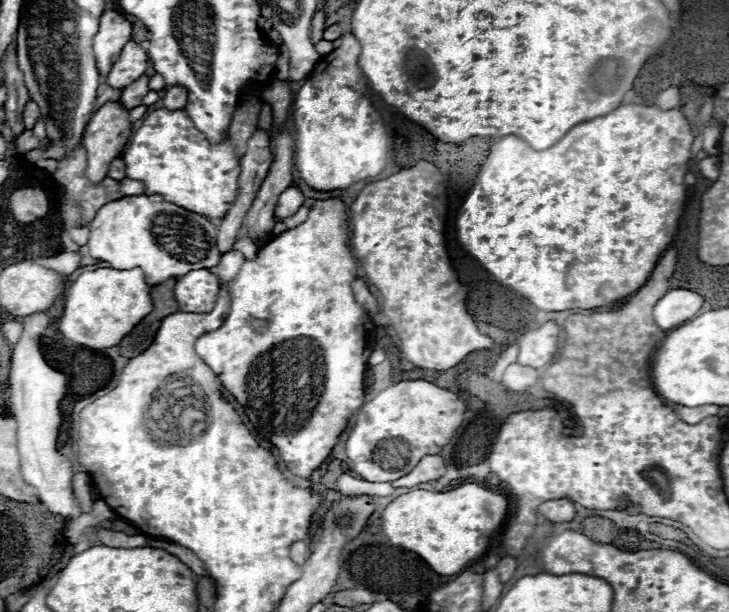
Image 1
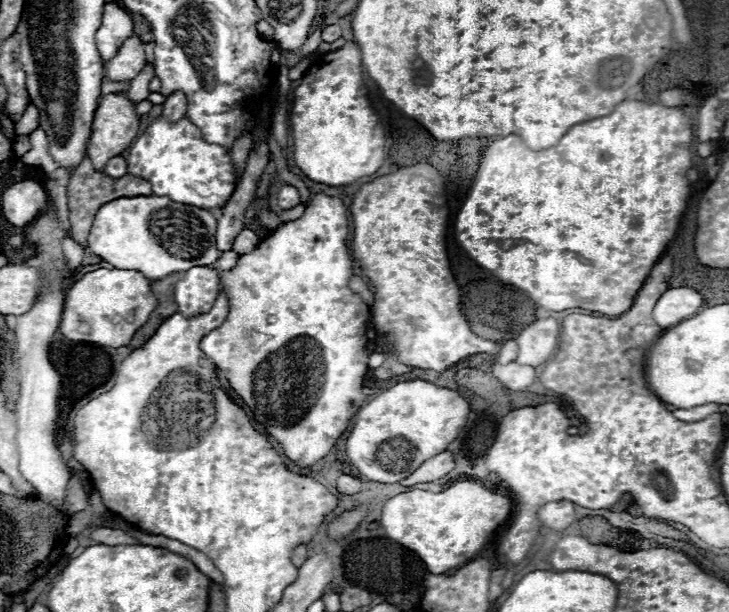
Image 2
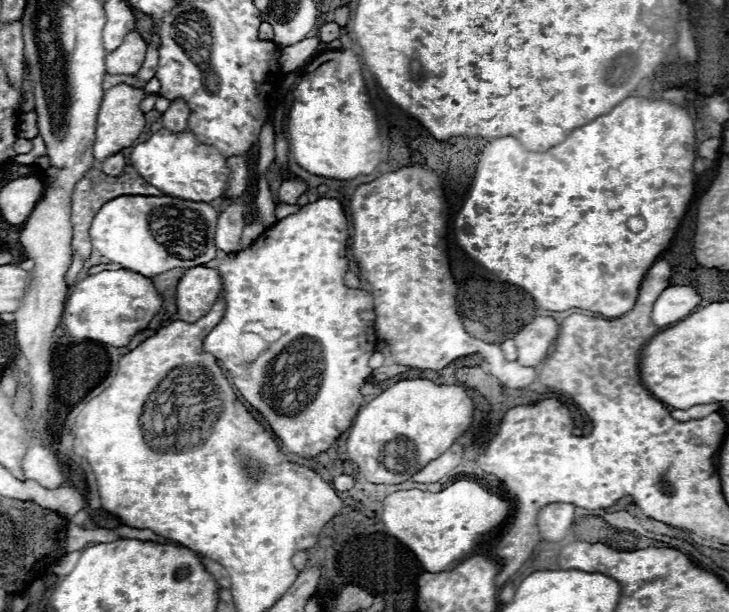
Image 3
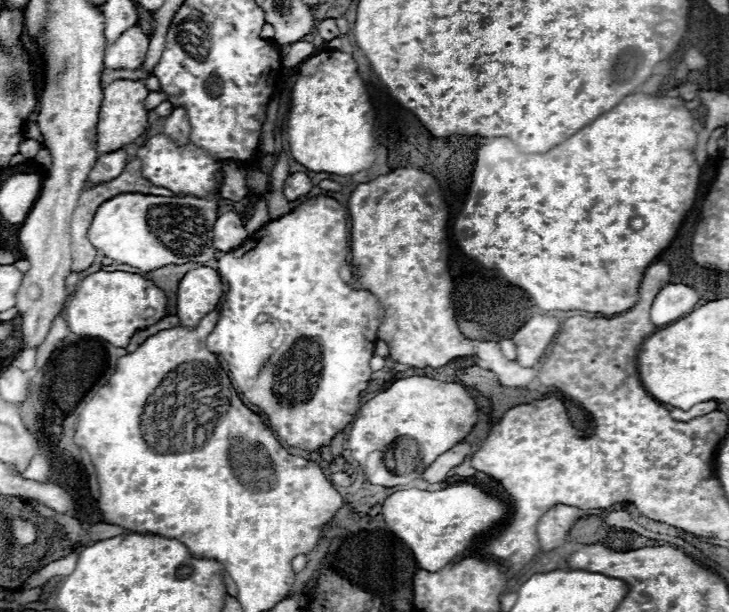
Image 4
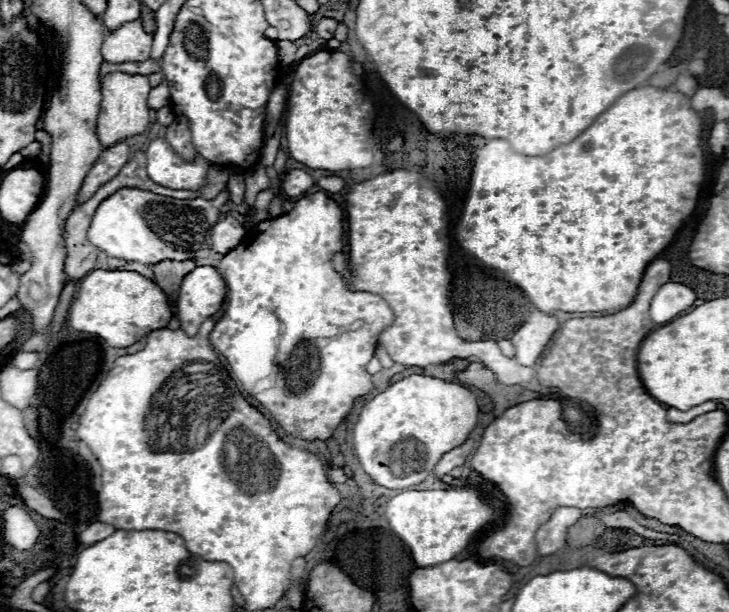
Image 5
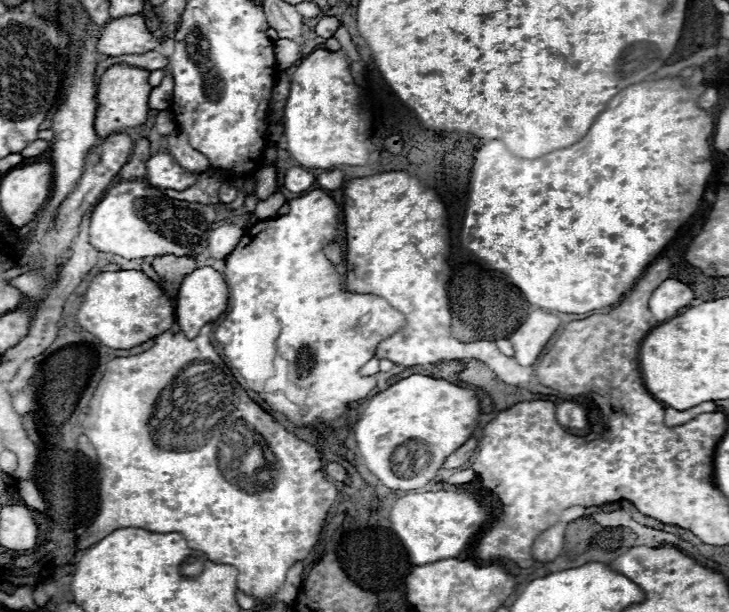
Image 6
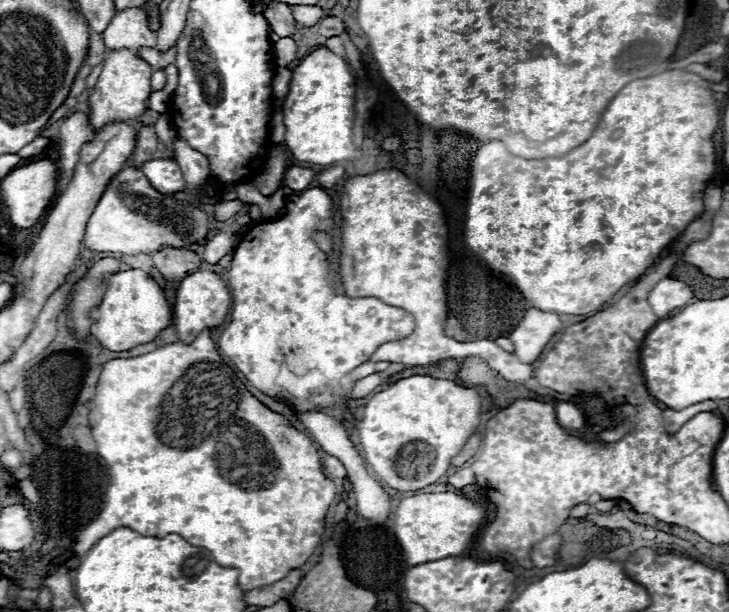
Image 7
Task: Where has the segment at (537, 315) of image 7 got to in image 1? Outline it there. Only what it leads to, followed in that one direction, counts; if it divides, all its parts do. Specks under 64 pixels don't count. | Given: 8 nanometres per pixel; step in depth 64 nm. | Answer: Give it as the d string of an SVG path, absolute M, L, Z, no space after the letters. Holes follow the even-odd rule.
M546 322L518 338L518 362L522 366L544 368L558 352L560 326L556 322Z

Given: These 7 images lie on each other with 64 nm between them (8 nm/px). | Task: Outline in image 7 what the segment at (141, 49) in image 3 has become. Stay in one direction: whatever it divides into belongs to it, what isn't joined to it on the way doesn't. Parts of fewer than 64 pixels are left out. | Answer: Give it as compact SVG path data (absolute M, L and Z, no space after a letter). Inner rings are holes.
M142 8L118 12L102 32L102 38L104 46L110 50L140 50L156 46L156 36L148 28L148 16Z

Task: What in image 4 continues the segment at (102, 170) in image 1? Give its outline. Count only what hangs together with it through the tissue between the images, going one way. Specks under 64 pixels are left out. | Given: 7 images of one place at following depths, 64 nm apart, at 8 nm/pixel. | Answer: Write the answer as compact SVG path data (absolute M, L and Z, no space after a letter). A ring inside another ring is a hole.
M116 80L104 88L104 100L102 100L100 118L98 118L98 140L96 140L98 156L124 148L126 144L134 142L140 134L146 132L146 126L148 126L148 110L144 108L146 96L148 96L148 88L144 82Z

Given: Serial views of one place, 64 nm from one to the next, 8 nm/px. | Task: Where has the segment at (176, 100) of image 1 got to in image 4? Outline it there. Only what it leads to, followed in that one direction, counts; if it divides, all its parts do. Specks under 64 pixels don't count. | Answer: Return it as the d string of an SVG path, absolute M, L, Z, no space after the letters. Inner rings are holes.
M182 106L172 108L172 114L164 120L164 132L174 138L178 144L186 144L190 138L190 124L188 124L188 114Z

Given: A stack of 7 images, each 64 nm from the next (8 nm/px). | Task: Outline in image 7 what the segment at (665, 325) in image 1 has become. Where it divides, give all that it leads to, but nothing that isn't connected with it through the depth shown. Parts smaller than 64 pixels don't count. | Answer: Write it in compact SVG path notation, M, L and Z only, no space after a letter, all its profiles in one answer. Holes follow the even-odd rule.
M664 278L662 282L658 282L654 286L654 290L650 290L650 308L654 310L654 314L662 320L666 316L670 316L672 310L678 310L686 304L690 304L690 300L694 298L692 290L688 284L680 282L680 280L672 280L672 278Z

